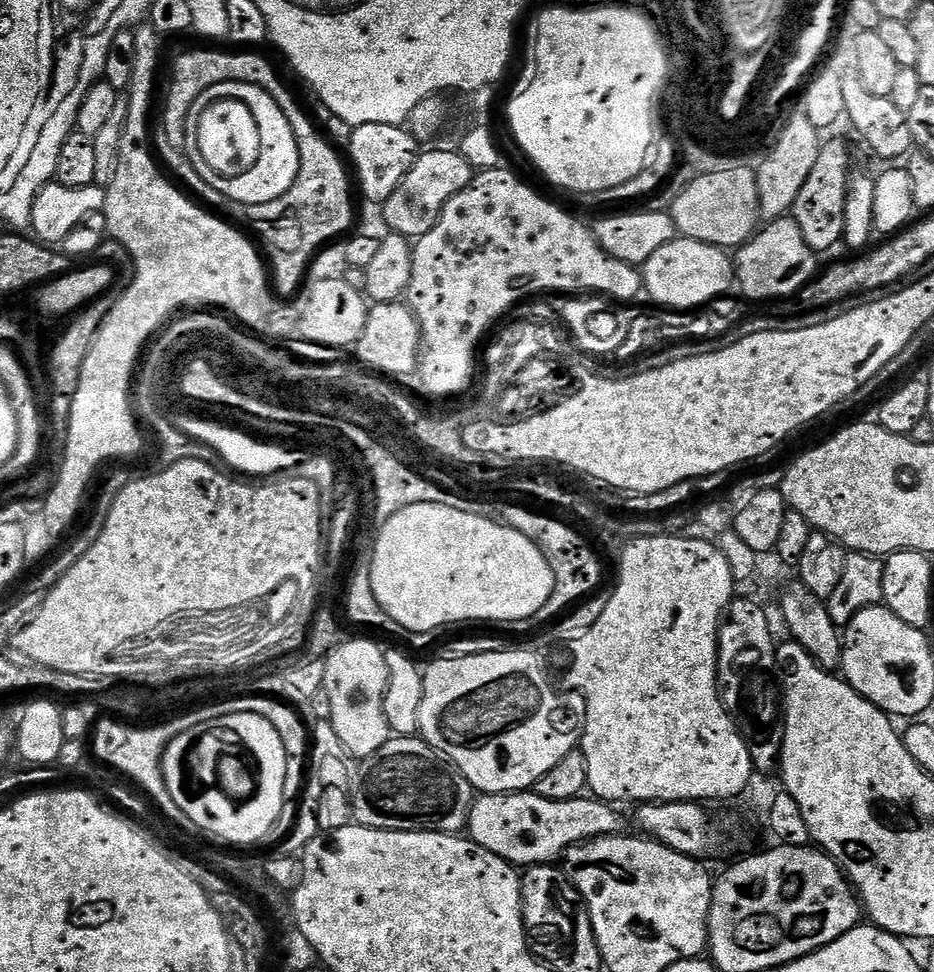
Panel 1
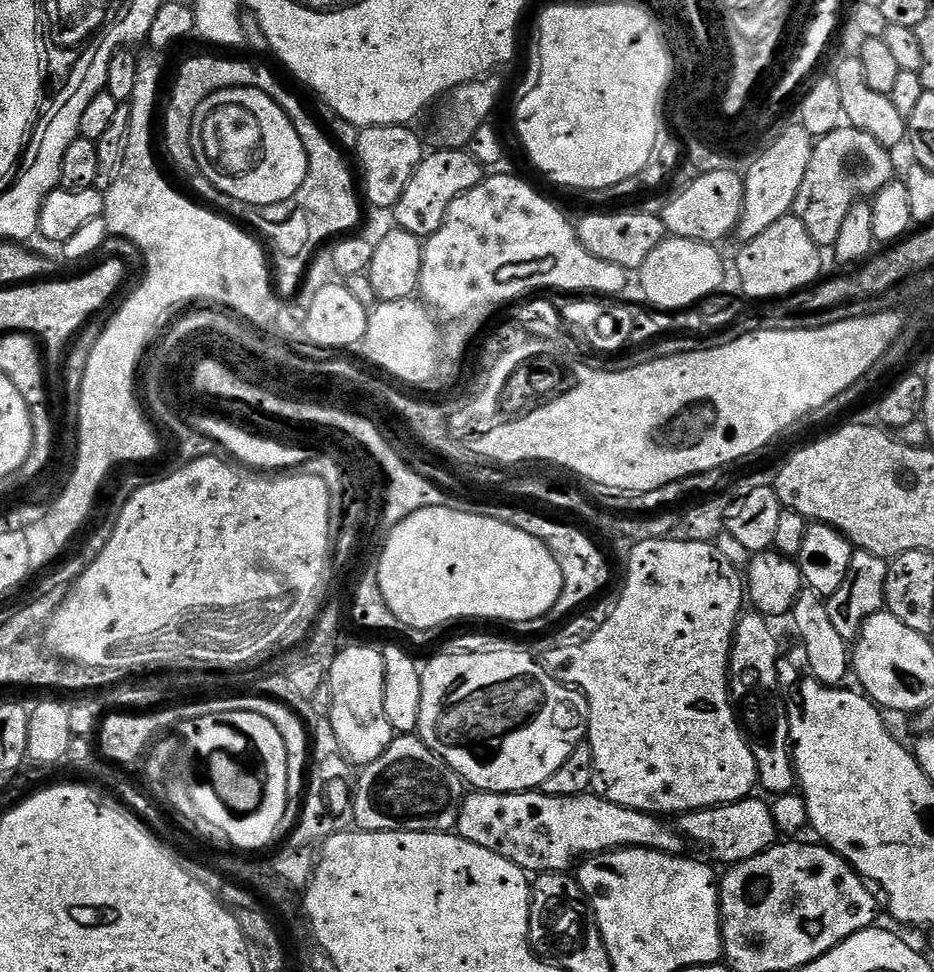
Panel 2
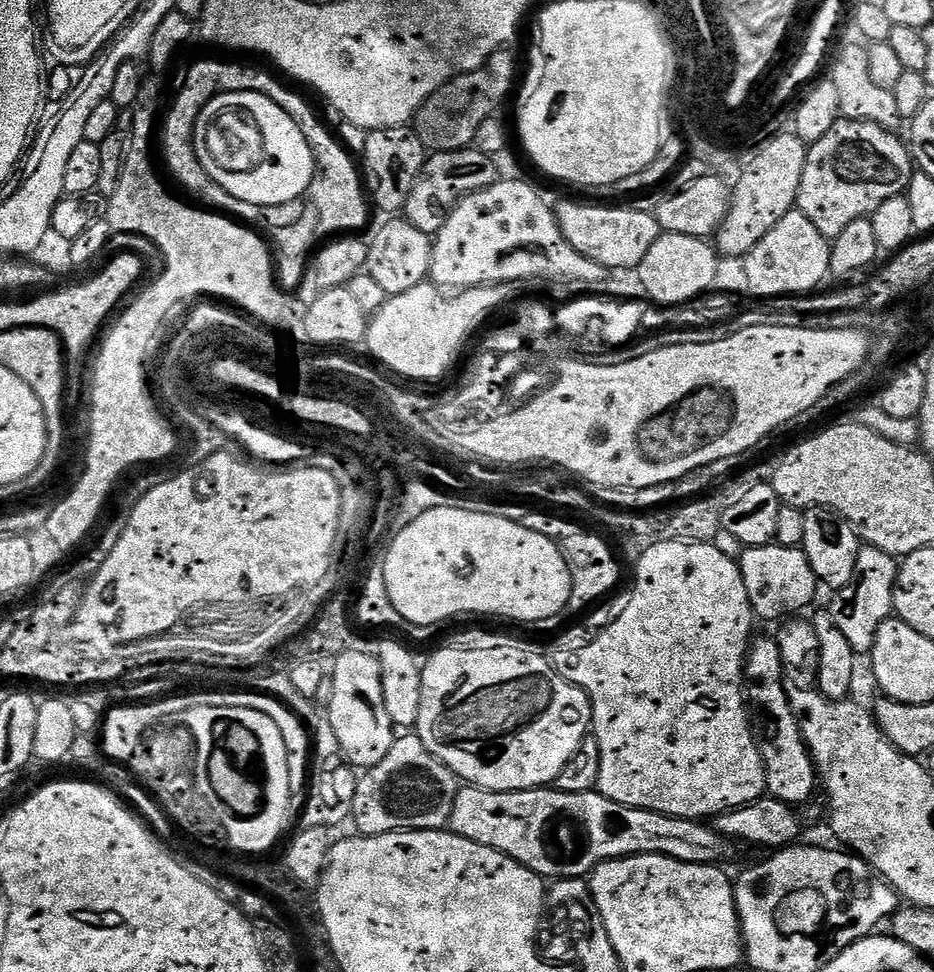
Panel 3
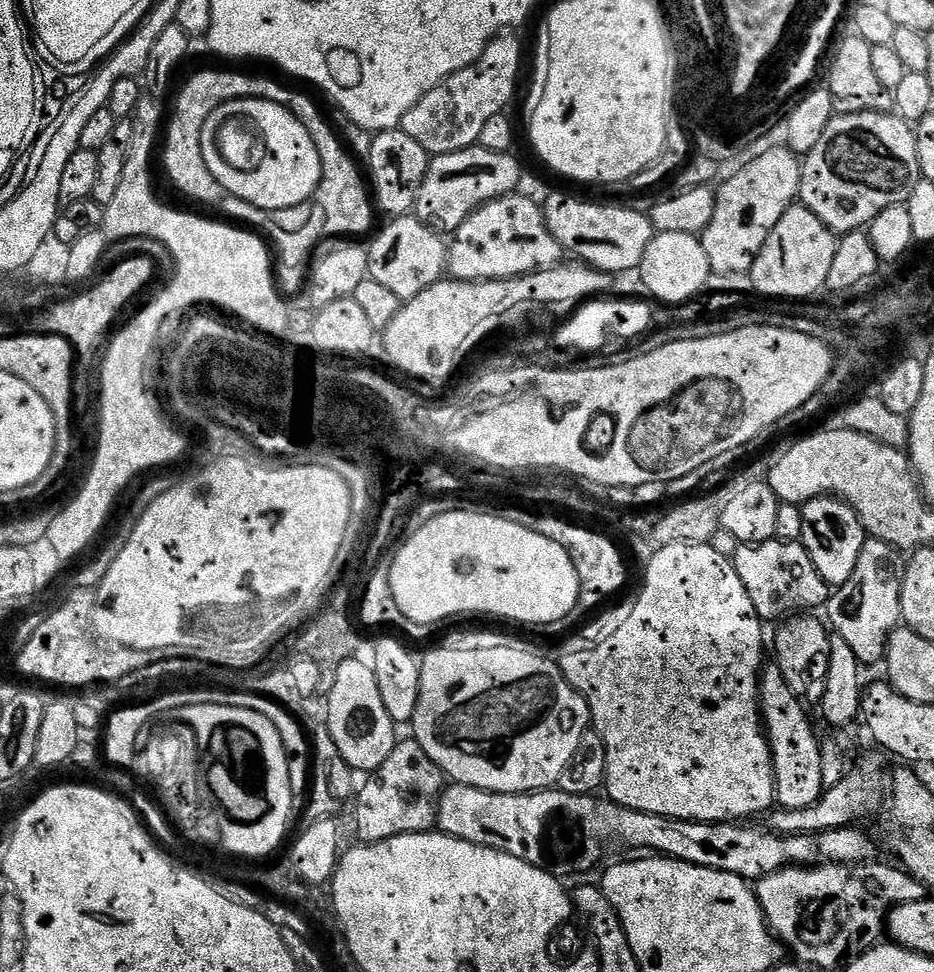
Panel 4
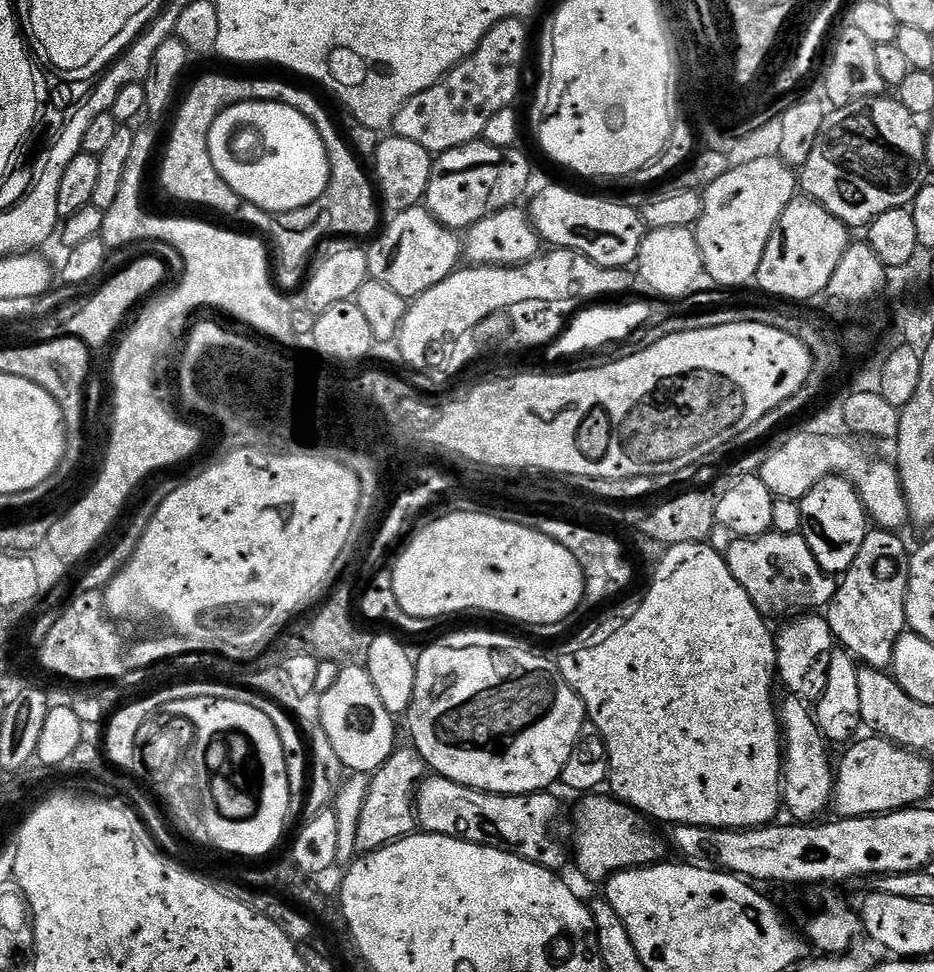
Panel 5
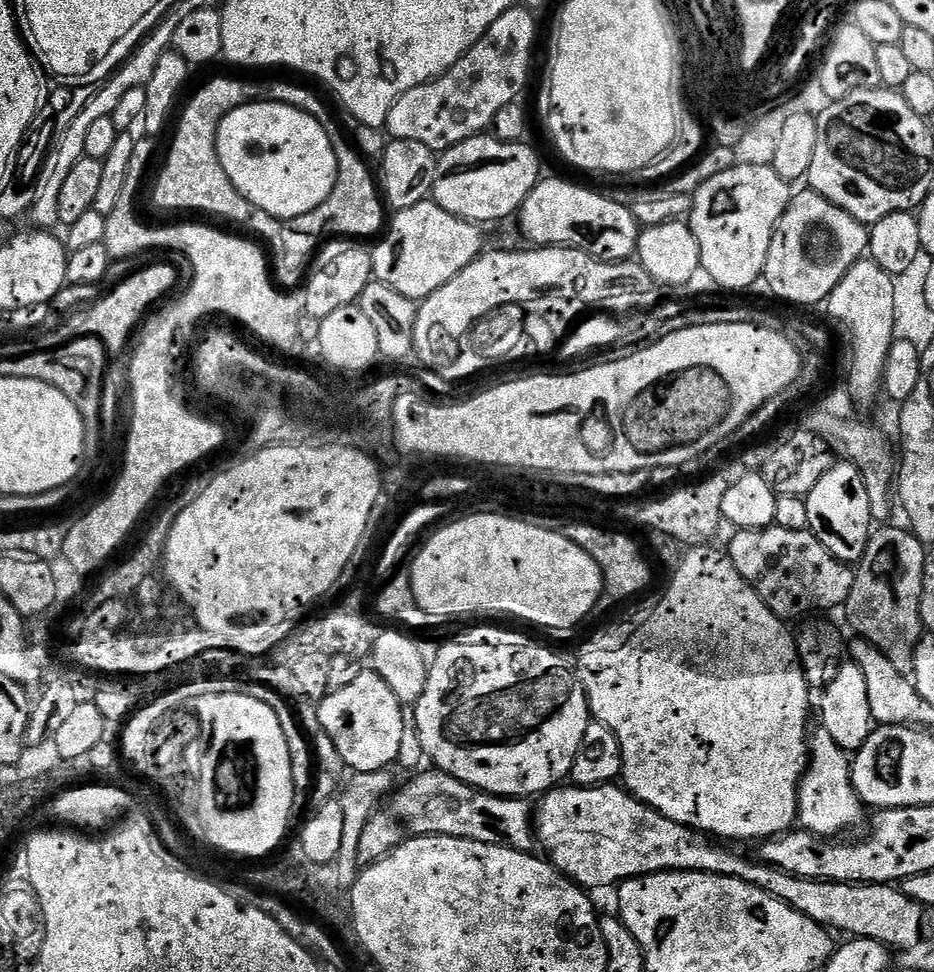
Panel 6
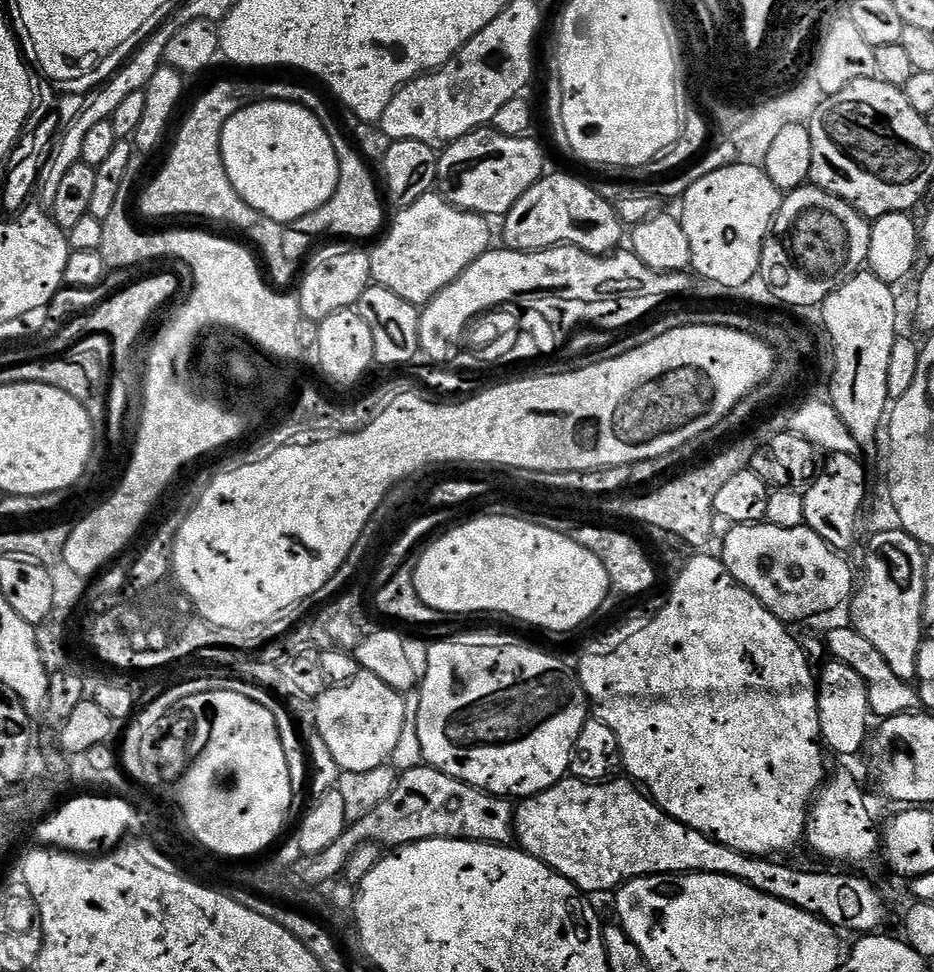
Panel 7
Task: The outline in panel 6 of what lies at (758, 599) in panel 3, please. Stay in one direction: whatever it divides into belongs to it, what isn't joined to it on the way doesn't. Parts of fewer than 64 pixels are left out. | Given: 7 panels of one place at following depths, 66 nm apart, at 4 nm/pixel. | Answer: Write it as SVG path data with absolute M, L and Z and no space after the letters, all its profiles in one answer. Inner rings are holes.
M777 526L765 528L759 532L740 530L726 547L726 555L735 566L736 573L760 595L764 605L775 616L781 618L808 616L811 612L828 614L824 612L830 611L831 608L839 609L848 596L852 585L853 569L847 563L833 559L822 544L814 538L814 534L807 530L784 529Z

